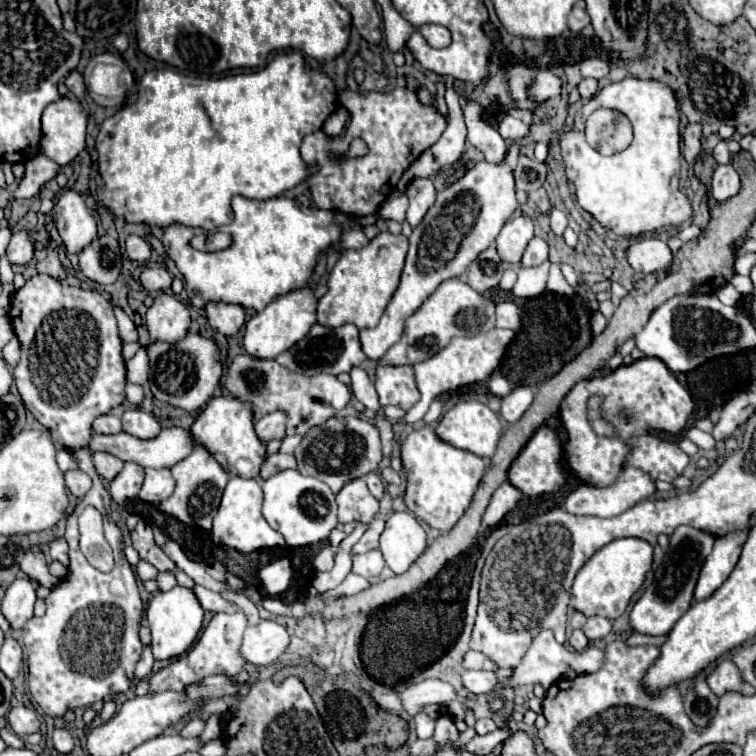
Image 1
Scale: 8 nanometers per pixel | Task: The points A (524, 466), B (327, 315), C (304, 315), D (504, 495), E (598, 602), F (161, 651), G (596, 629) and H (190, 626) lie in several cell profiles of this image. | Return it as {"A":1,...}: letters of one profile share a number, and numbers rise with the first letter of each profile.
{"A":1,"B":2,"C":3,"D":4,"E":5,"F":6,"G":7,"H":6}

